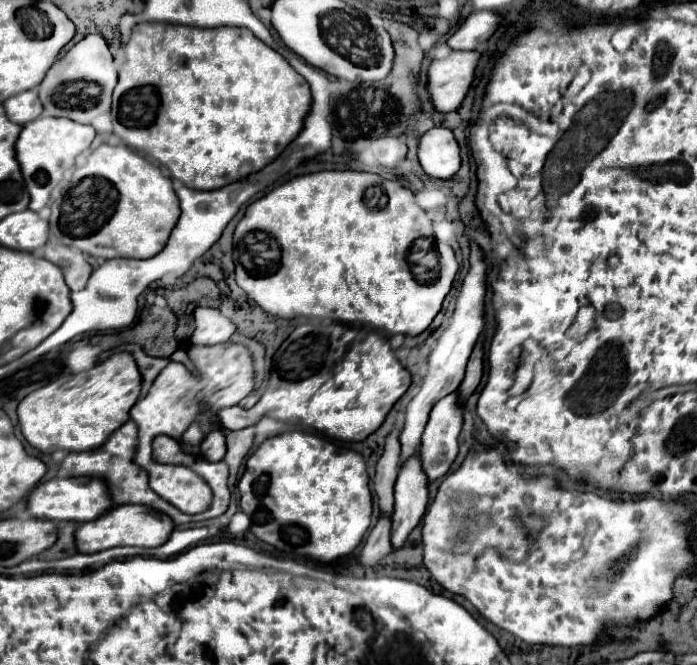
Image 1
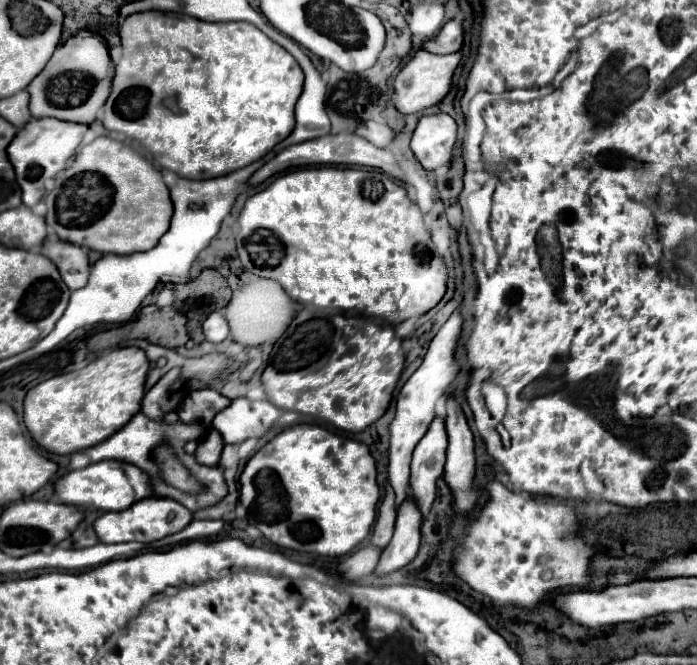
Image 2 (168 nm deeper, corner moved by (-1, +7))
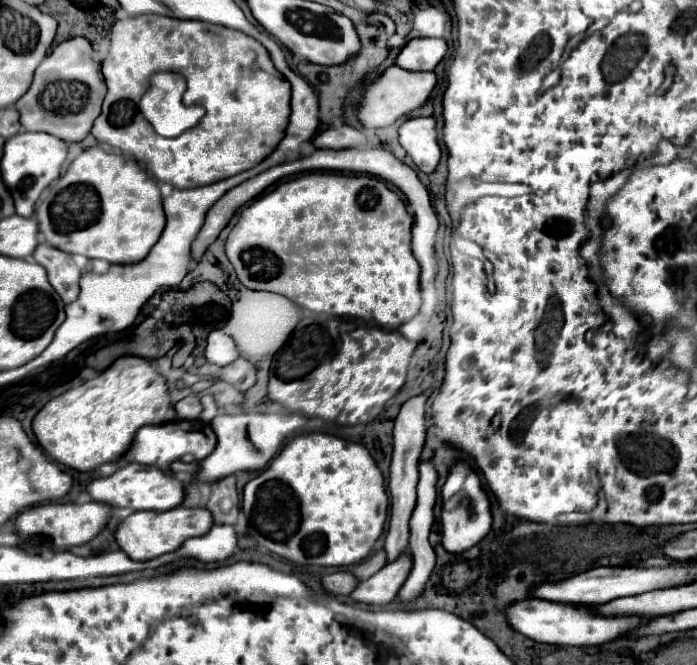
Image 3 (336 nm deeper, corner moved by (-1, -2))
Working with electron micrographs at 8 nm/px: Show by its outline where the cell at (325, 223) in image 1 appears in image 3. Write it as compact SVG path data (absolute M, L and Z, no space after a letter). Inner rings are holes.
M306 173L280 183L242 209L238 223L226 239L226 255L238 279L248 289L284 295L312 311L362 317L364 321L376 321L382 327L398 329L402 323L410 321L422 305L418 287L420 265L410 249L410 227L412 217L404 201L380 177Z

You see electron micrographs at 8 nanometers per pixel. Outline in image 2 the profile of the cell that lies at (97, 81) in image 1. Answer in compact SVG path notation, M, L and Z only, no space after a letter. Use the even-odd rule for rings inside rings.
M82 30L56 48L46 68L26 88L30 92L30 112L34 118L52 116L60 120L90 124L108 100L112 78L114 62L110 58L108 44L102 36L90 30Z

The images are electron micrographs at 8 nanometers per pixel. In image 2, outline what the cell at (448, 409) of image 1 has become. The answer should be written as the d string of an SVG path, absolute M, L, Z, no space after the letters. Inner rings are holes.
M436 416L414 450L410 476L410 490L424 516L428 516L428 510L436 498L436 480L444 474L446 450L448 450L446 424L444 418Z

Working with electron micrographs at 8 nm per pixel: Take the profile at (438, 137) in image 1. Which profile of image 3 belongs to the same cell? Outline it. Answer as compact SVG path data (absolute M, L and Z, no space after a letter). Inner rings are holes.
M414 117L398 127L400 145L424 173L432 173L442 155L434 127L436 121L432 117Z

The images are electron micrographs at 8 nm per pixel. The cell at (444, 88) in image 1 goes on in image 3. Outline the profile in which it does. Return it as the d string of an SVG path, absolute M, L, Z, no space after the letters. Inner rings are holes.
M392 65L382 75L372 79L370 85L366 85L358 105L358 123L364 129L388 127L394 121L398 121L402 115L408 115L414 109L418 109L430 97L434 85L436 85L434 73L414 73L414 71L406 71Z

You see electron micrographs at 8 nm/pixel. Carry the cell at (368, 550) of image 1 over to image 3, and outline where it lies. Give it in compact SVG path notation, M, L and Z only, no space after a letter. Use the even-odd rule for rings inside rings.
M338 571L338 573L322 577L322 587L332 595L350 595L354 591L356 583L358 583L356 577L346 571Z

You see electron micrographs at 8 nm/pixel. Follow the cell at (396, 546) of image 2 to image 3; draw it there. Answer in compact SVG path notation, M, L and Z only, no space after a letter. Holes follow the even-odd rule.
M406 553L404 557L398 557L398 561L384 565L370 579L360 581L356 589L350 593L350 599L366 605L388 605L400 591L408 573L410 573L410 555Z

